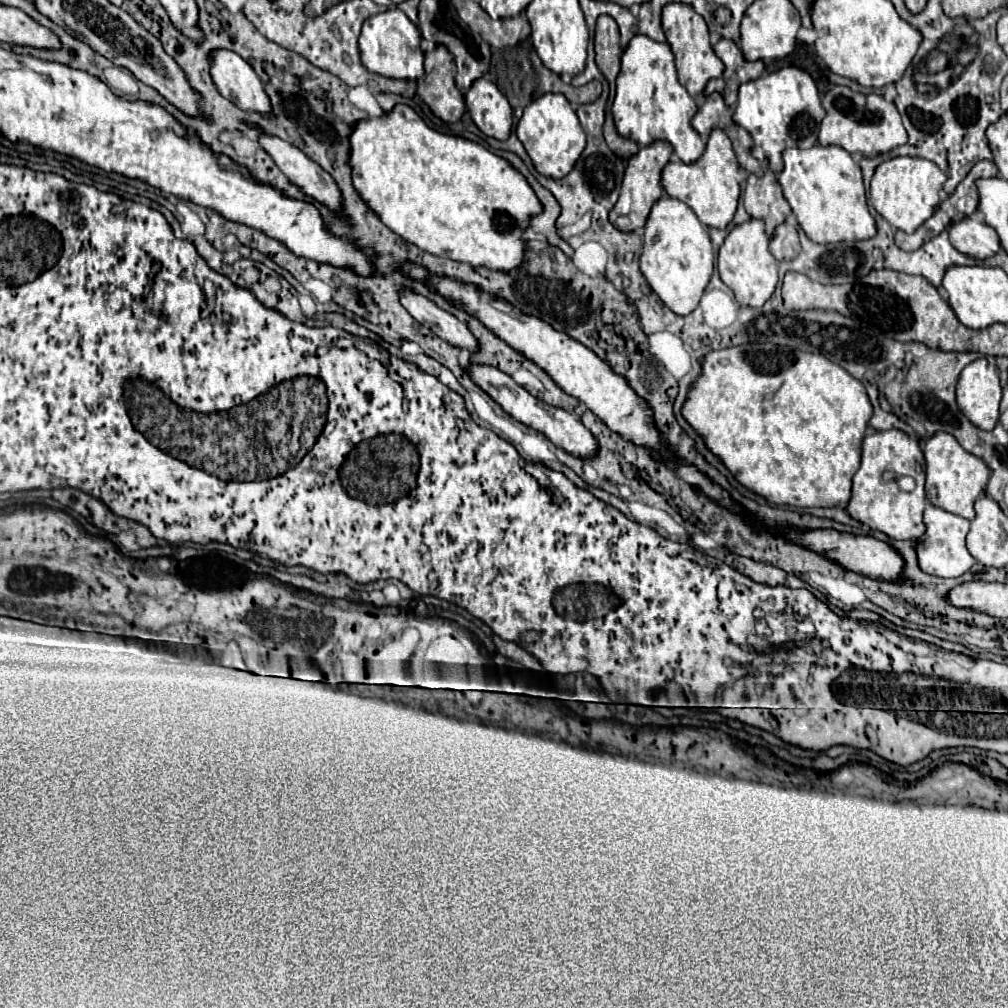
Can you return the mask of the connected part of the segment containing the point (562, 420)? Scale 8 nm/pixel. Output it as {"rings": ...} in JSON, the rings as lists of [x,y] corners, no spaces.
{"rings":[[[475,365],[475,367],[469,367],[467,369],[471,379],[485,391],[489,393],[513,419],[525,423],[527,427],[543,433],[555,447],[579,457],[579,459],[589,459],[589,457],[595,457],[597,451],[599,451],[599,441],[595,439],[595,435],[581,423],[581,419],[577,419],[573,413],[569,411],[563,411],[559,407],[553,407],[553,405],[547,405],[545,401],[533,397],[531,393],[527,393],[521,385],[517,385],[507,373],[495,369],[495,367],[487,367],[487,365]]]}

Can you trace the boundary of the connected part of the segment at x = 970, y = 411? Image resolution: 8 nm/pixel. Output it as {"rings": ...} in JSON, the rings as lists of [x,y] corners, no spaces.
{"rings":[[[979,357],[969,363],[957,383],[957,405],[961,413],[979,429],[991,431],[999,419],[1001,385],[995,363]]]}

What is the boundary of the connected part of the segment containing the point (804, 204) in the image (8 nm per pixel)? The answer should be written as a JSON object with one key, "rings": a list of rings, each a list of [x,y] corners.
{"rings":[[[815,145],[811,149],[787,149],[783,151],[783,163],[785,169],[779,175],[783,195],[811,241],[839,243],[871,239],[875,235],[875,219],[867,209],[861,169],[843,147]]]}

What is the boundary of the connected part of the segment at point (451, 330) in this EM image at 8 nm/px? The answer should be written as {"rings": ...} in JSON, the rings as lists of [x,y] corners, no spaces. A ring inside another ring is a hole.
{"rings":[[[405,289],[405,291],[401,291],[401,303],[421,325],[429,327],[443,341],[451,343],[457,349],[467,349],[469,353],[479,351],[479,343],[473,337],[473,333],[467,329],[467,325],[461,323],[449,311],[439,309],[427,297]]]}

